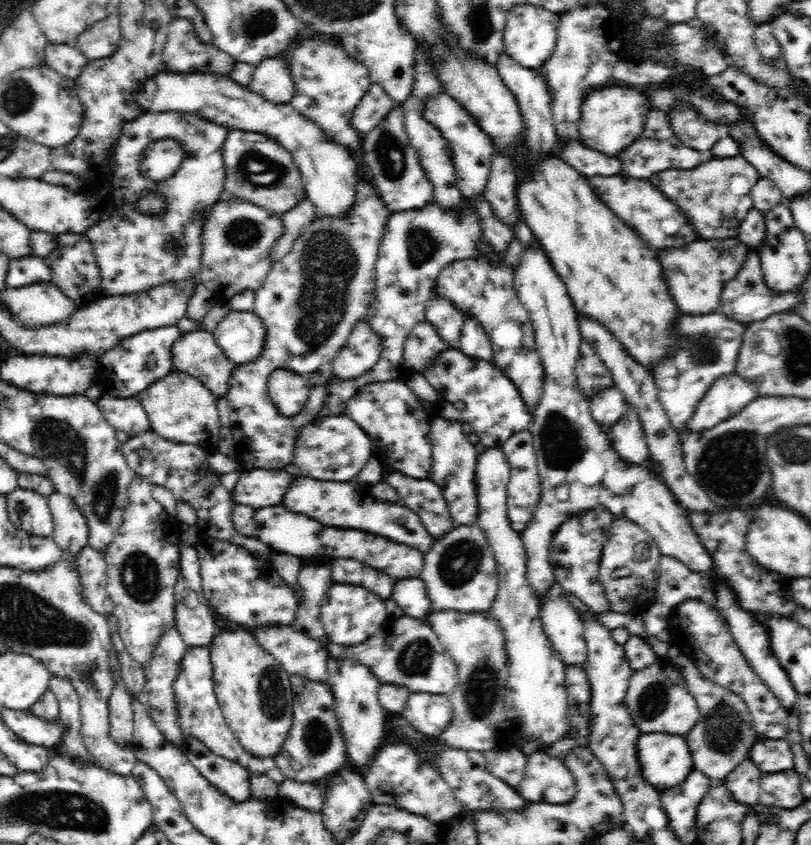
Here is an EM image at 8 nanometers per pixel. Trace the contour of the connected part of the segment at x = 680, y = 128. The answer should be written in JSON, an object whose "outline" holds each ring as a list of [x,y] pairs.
{"outline":[[[685,100],[666,108],[664,113],[668,117],[670,129],[680,142],[700,152],[709,152],[715,142],[728,134],[726,126],[716,126],[705,118],[701,110],[687,104]]]}

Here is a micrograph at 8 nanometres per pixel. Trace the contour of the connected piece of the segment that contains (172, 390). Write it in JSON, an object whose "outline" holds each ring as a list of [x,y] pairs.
{"outline":[[[172,368],[164,378],[138,392],[134,399],[138,399],[138,403],[144,407],[151,430],[162,438],[174,443],[198,445],[205,450],[217,445],[220,438],[217,396],[199,378]]]}

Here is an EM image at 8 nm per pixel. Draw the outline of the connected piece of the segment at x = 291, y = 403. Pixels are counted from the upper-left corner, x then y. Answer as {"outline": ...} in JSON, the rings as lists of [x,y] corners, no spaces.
{"outline":[[[279,369],[267,379],[268,395],[282,414],[294,416],[306,406],[309,386],[306,379],[298,373],[290,369]]]}

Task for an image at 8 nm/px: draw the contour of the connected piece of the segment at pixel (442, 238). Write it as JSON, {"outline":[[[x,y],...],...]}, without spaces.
{"outline":[[[463,198],[456,209],[444,209],[433,202],[422,209],[390,214],[376,261],[376,304],[370,308],[364,320],[373,332],[383,338],[380,360],[366,374],[355,379],[342,380],[332,376],[319,416],[343,414],[348,399],[365,384],[394,379],[405,381],[413,374],[405,363],[404,341],[412,329],[425,320],[434,298],[434,280],[447,264],[470,257],[476,259],[481,253],[479,245],[485,241],[484,231],[475,202],[475,198]]]}

